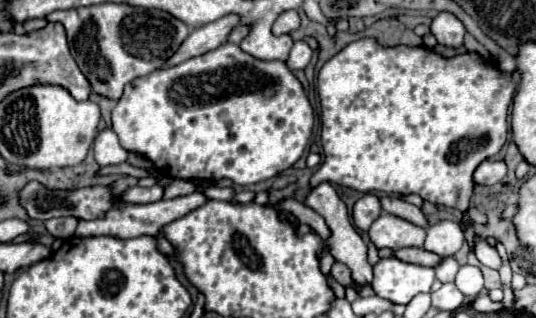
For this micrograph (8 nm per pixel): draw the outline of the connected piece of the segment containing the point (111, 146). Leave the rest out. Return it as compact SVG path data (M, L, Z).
M103 128L95 134L93 154L95 154L95 160L99 166L127 162L127 150L119 144L117 134L111 128Z

